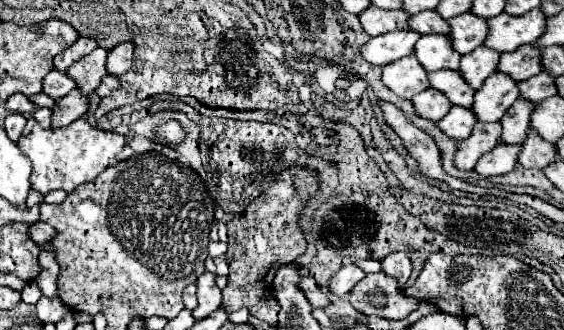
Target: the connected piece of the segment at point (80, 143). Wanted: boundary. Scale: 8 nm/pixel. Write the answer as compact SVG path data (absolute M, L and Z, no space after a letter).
M87 115L79 117L67 127L61 129L41 129L35 125L35 129L19 139L19 149L25 157L33 163L31 173L31 185L35 191L47 195L55 189L63 189L67 193L75 191L79 185L93 181L103 169L115 163L117 153L123 151L125 137L115 131L101 131L93 127L87 119Z

